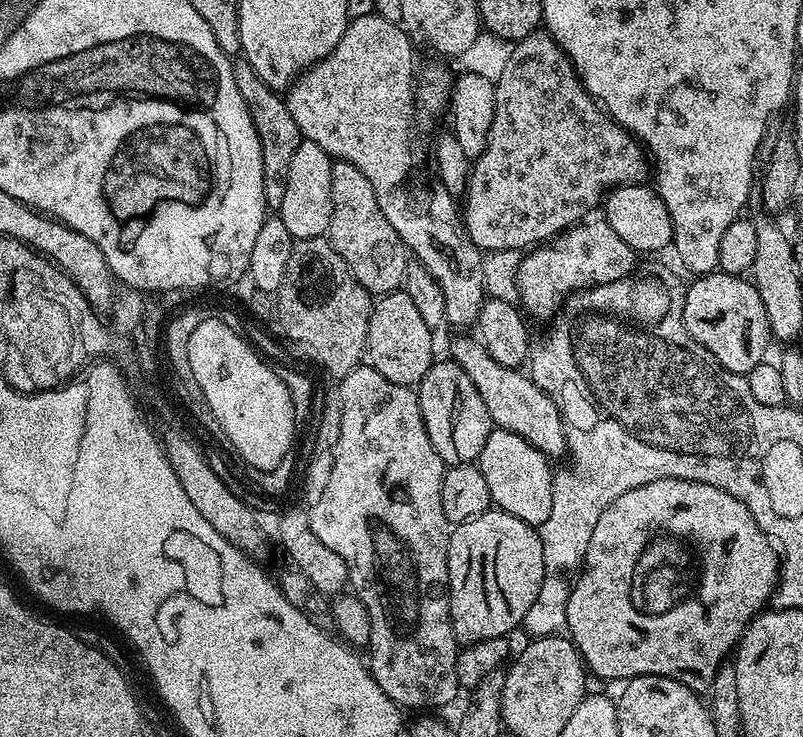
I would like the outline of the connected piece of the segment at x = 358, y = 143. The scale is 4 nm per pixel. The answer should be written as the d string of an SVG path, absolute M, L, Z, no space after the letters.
M377 14L351 18L342 38L338 38L338 46L287 89L286 99L303 139L322 146L333 161L345 160L358 166L358 170L370 178L386 222L398 230L398 238L402 238L415 261L438 282L446 302L447 323L460 328L456 330L464 330L467 324L468 327L475 325L486 299L486 256L464 231L461 209L446 186L437 179L431 181L432 185L412 180L412 48L412 37L399 23Z

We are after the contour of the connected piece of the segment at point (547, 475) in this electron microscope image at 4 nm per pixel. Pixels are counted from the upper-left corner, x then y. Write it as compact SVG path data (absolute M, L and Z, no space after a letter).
M493 427L492 433L486 438L486 446L482 446L482 454L478 461L493 505L499 511L514 514L514 518L522 518L522 522L533 526L546 522L554 506L554 468L548 464L551 464L549 457L543 456L538 449L530 446L526 438L498 427Z

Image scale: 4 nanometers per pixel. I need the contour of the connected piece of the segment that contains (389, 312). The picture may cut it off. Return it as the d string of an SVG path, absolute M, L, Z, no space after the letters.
M406 291L387 292L372 305L370 330L368 331L367 363L382 378L409 386L419 385L421 378L434 363L432 356L432 336L434 329L426 326L414 301Z

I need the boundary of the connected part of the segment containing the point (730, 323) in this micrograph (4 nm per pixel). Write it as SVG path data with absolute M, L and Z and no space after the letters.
M717 270L695 277L691 282L684 294L684 325L690 330L690 338L706 346L726 370L741 374L754 370L769 355L768 340L773 335L753 281Z

